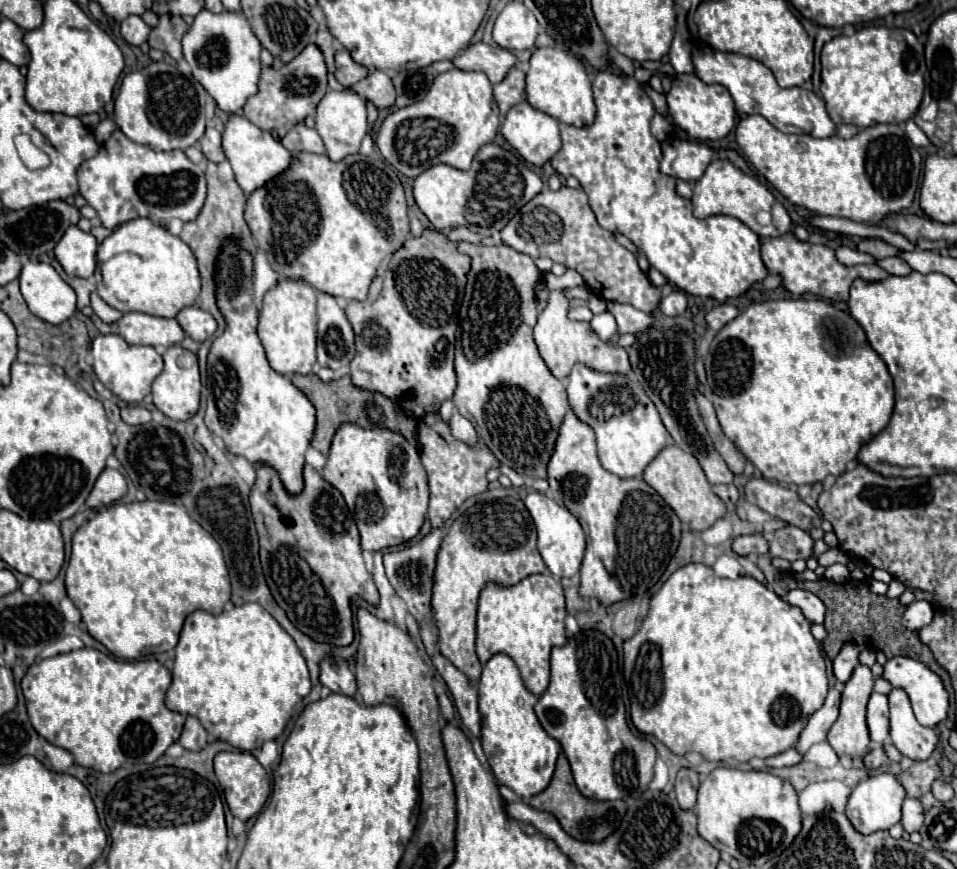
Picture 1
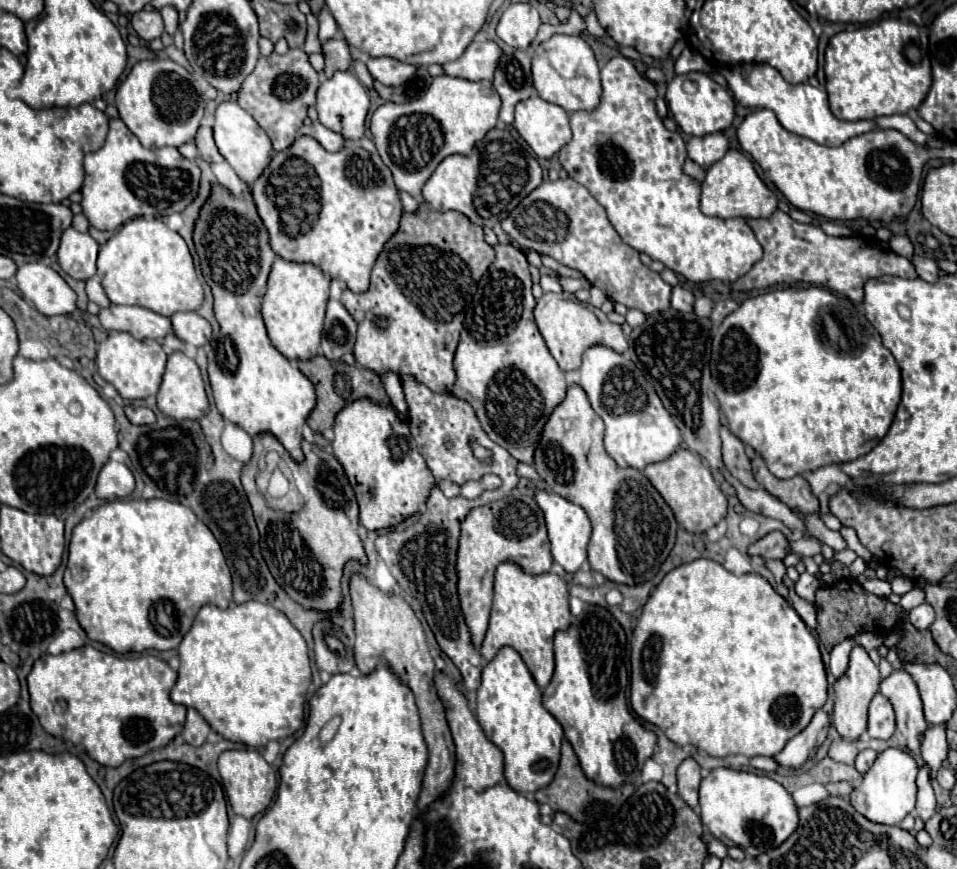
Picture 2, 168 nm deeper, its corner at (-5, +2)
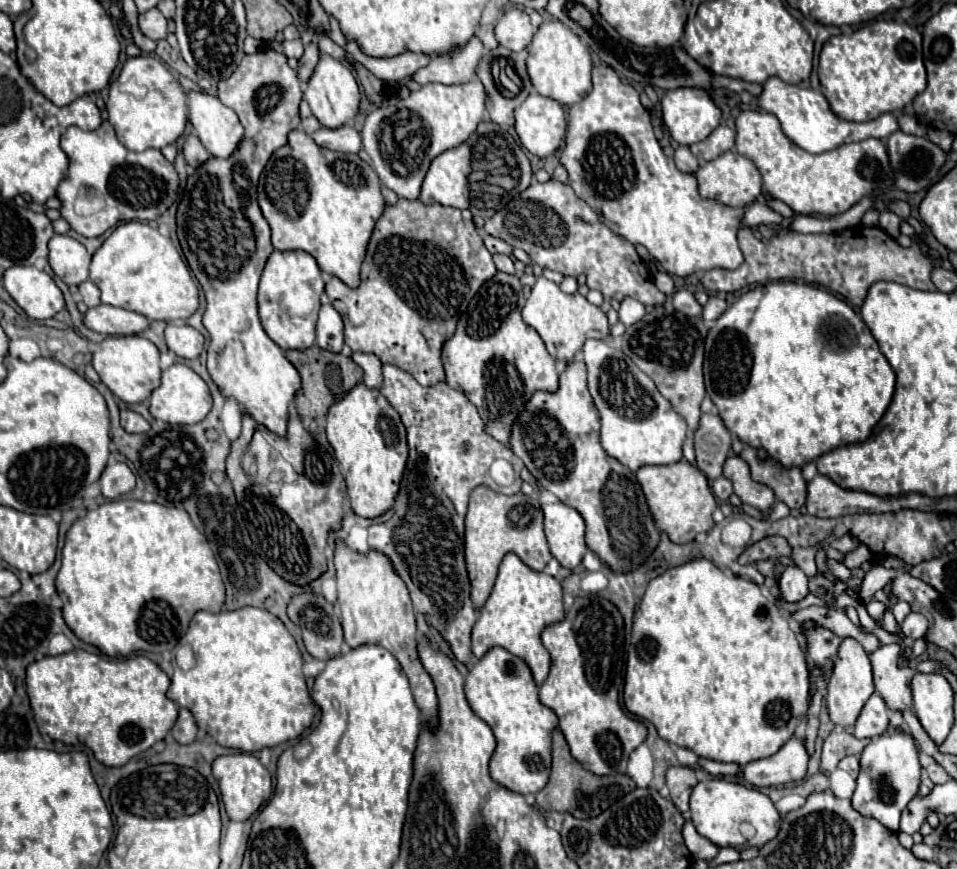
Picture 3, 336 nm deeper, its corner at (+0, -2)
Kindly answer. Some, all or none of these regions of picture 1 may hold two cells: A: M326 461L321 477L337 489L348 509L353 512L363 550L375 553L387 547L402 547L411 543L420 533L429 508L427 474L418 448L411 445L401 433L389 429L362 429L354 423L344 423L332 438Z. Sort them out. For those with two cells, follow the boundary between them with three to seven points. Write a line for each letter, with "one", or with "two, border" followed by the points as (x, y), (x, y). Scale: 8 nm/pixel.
A: one

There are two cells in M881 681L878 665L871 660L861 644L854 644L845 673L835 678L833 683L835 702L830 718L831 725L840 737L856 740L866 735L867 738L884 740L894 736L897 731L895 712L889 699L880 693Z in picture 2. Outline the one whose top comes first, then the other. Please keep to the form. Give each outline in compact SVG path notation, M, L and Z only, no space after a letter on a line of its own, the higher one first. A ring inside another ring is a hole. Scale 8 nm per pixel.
M854 644L845 673L841 677L835 678L835 683L833 683L835 702L830 718L831 725L838 731L840 737L852 740L864 737L868 723L868 708L873 696L880 692L881 681L882 675L878 665L871 660L861 644Z
M880 692L873 696L868 708L867 738L889 739L896 732L896 717L889 699Z

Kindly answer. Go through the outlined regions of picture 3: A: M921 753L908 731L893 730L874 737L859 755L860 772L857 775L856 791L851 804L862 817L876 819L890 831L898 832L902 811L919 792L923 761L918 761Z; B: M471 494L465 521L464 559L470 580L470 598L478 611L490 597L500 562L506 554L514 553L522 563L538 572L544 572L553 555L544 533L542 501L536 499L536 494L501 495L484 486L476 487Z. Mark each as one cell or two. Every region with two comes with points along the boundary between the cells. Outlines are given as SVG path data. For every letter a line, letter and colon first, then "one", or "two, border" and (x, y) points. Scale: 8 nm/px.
A: one
B: one

